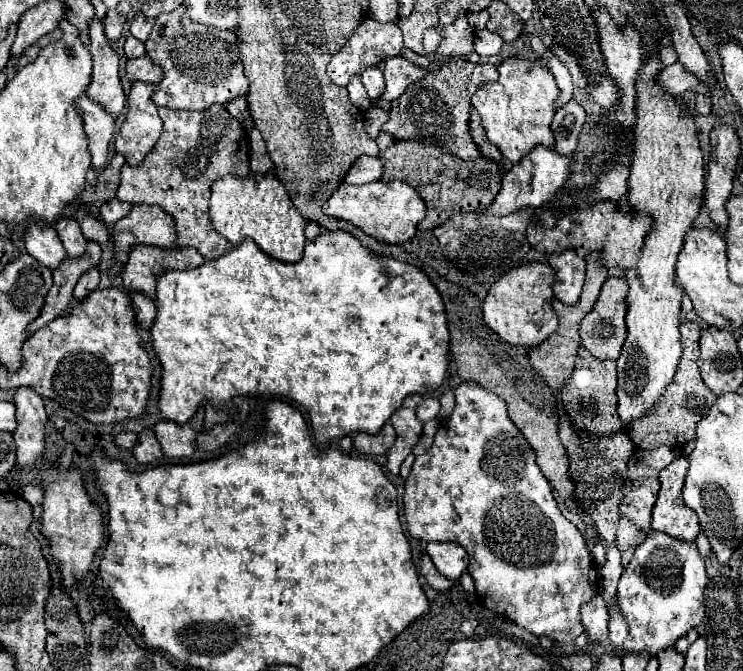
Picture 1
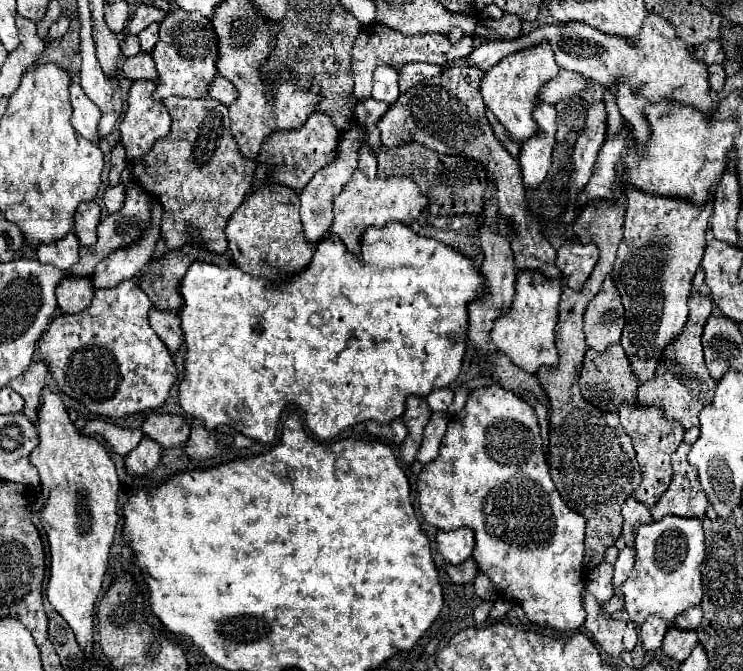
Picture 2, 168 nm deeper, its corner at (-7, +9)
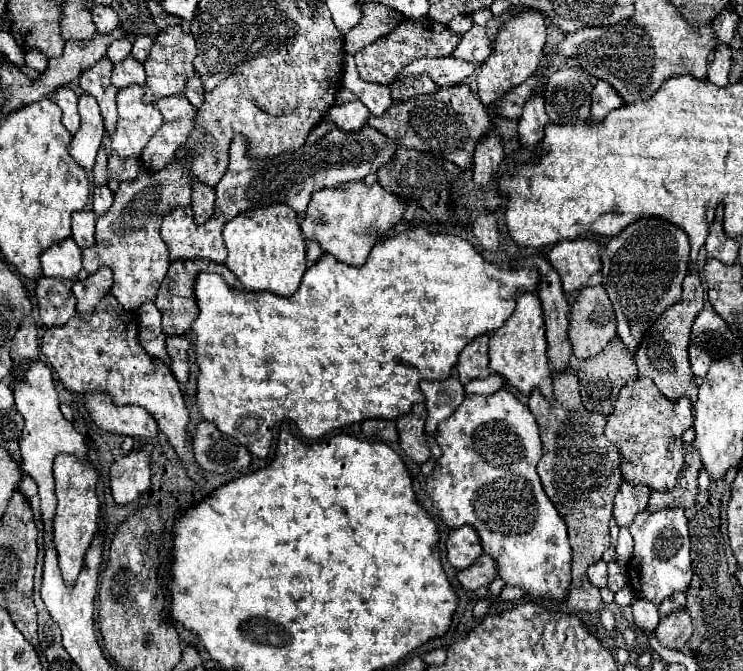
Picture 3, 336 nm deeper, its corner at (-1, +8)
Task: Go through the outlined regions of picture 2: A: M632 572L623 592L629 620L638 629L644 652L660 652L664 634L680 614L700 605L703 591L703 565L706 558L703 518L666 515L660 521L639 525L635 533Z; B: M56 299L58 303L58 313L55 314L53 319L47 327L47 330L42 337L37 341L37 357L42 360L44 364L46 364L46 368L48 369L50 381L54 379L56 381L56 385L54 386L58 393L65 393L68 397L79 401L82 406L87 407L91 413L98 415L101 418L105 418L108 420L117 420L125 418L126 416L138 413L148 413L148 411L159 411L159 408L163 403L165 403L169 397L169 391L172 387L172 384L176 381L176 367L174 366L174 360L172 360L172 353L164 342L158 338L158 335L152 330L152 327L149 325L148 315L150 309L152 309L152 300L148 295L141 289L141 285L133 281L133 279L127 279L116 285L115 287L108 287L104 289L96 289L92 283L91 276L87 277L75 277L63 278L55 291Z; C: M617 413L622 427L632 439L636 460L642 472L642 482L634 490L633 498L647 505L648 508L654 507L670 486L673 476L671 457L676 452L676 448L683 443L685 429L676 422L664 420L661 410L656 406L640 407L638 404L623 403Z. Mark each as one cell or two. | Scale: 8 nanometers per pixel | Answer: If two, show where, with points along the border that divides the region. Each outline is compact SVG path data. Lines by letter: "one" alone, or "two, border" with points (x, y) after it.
A: two, border (669, 625), (658, 616), (650, 615), (637, 627)
B: two, border (96, 289), (89, 303), (81, 311), (70, 313), (58, 312)
C: one

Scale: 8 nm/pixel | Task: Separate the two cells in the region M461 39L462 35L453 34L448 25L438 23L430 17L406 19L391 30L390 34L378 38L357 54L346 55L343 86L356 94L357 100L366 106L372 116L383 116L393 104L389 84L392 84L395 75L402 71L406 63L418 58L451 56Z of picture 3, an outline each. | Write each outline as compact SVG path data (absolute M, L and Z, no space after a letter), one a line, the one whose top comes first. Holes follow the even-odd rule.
M430 17L406 19L391 30L390 34L378 38L353 57L361 80L373 82L375 85L389 85L406 63L418 58L451 56L461 39L462 35L453 34L448 25L438 23Z
M350 54L345 57L343 86L356 94L357 100L366 106L372 116L383 116L386 109L393 104L389 85L375 85L373 82L361 80L357 73L355 59Z

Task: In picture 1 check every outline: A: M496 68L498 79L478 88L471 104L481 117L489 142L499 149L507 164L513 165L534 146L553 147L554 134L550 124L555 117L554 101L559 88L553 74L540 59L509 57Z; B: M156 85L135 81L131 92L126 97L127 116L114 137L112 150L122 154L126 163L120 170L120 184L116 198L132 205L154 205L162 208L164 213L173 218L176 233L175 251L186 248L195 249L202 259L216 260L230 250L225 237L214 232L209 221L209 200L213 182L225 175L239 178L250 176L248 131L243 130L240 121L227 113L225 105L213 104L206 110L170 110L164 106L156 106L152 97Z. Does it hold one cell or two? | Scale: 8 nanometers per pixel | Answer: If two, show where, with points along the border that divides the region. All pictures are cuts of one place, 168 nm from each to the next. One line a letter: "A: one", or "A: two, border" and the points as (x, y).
A: one
B: two, border (158, 107), (157, 113), (162, 126), (154, 146), (136, 165), (126, 163)

